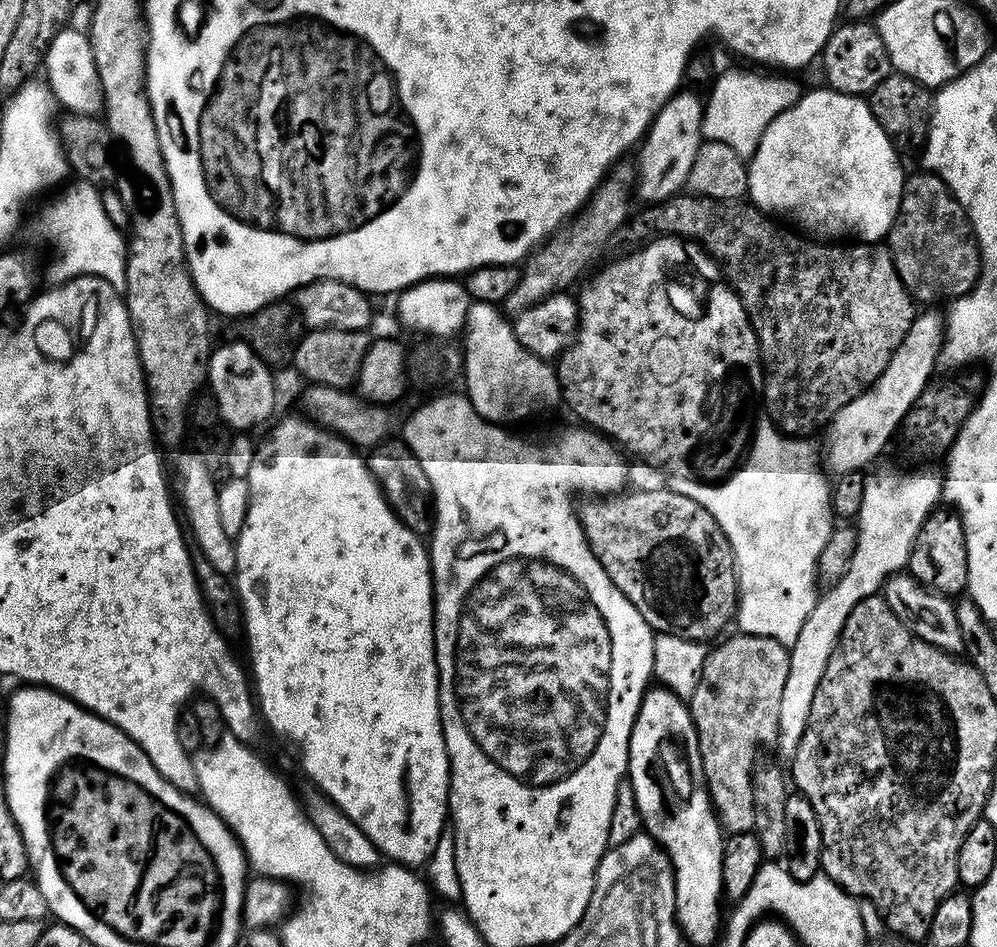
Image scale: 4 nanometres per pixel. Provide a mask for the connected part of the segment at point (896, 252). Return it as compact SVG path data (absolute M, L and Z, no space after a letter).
M919 171L913 176L911 173L904 181L900 209L886 237L886 247L913 301L945 300L945 302L951 302L959 296L965 296L980 277L980 245L976 242L976 233L972 231L968 213L956 201L956 197L952 195L943 178L937 176L935 172Z

